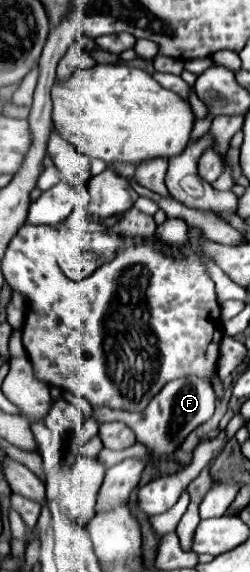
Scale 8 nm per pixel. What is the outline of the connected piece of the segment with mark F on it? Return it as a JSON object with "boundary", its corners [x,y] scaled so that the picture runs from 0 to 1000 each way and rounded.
{"boundary":[[[752,659],[656,673],[648,684],[592,705],[576,719],[520,722],[520,719],[456,719],[440,712],[392,712],[376,733],[392,740],[496,736],[544,757],[560,774],[600,788],[608,799],[672,799],[728,778],[728,771],[752,764],[760,753],[776,753],[792,743],[808,743],[848,729],[856,705],[864,705],[864,691],[848,677],[832,677],[832,670],[816,670],[808,663]]]}

